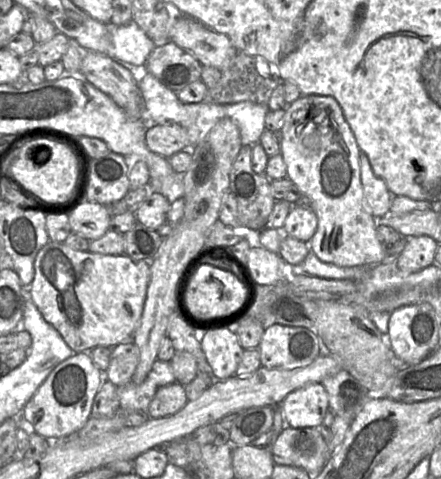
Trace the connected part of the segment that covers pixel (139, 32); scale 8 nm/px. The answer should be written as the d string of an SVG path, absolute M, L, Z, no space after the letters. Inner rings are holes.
M135 21L116 26L110 23L110 55L118 61L145 65L155 48L154 42Z

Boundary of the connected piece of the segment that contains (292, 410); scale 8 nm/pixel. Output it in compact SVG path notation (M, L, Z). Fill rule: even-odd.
M311 383L290 392L280 409L286 426L318 428L330 411L328 394L322 383Z

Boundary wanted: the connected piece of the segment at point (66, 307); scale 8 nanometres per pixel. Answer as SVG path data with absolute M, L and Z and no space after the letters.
M50 241L34 261L34 279L29 286L32 300L39 312L62 336L75 352L89 352L96 347L109 347L132 340L142 316L148 283L150 262L135 261L129 256L103 255L77 251L64 243Z

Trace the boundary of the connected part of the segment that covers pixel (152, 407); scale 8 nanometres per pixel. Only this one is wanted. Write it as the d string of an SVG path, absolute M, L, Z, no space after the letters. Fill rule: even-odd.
M175 382L157 389L149 404L147 415L149 418L162 418L173 415L181 410L188 402L185 388Z

